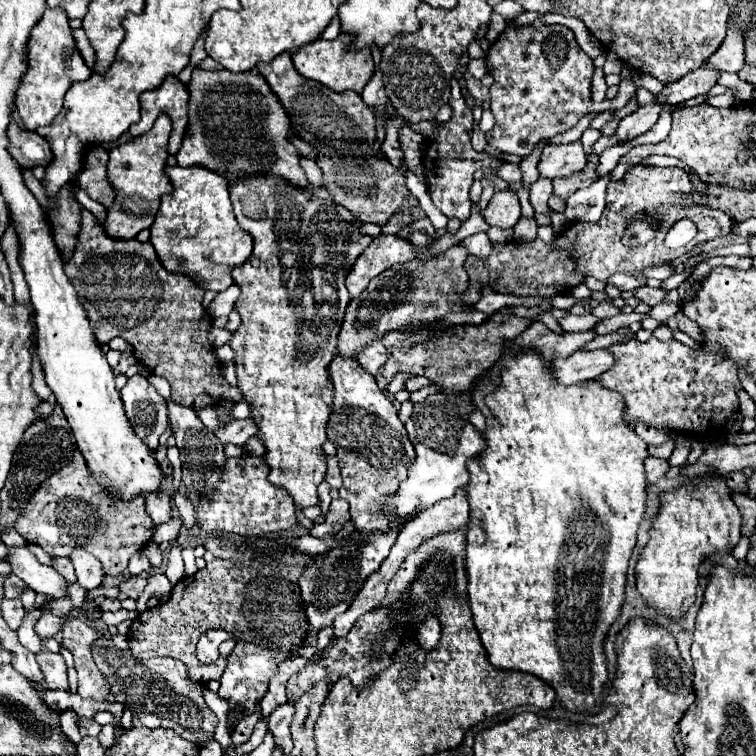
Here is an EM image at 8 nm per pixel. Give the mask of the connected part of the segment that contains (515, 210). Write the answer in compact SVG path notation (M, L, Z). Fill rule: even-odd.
M510 190L496 192L488 208L482 210L482 216L490 226L514 228L514 224L520 220L520 202L516 192L510 192Z

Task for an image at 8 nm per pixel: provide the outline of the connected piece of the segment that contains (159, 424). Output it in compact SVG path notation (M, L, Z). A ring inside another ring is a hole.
M140 374L132 376L120 394L132 428L148 444L148 448L156 450L160 434L168 428L166 400Z

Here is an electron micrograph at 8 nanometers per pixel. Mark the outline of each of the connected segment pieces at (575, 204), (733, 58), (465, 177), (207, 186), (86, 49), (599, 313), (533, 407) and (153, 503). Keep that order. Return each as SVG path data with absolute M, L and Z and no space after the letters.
M610 175L600 178L594 184L590 184L588 188L582 188L578 192L574 192L568 200L566 200L566 218L570 222L598 222L602 216L602 210L606 206L606 190L611 181Z
M728 24L724 42L720 44L718 52L712 54L704 64L708 64L708 68L716 68L716 72L738 72L746 64L744 38L734 24Z
M452 98L450 100L452 116L448 122L416 122L410 124L410 128L418 134L422 134L426 150L424 150L424 176L426 186L430 192L430 198L434 206L444 212L448 218L458 218L464 222L472 212L470 202L470 186L474 182L474 172L484 166L498 166L494 158L490 158L484 152L476 152L470 144L470 132L472 132L472 110L464 102L464 98Z
M168 166L166 168L170 182L174 186L174 194L164 196L160 210L154 218L154 224L150 226L150 242L156 248L156 254L161 264L164 264L170 272L182 272L188 274L190 278L196 280L196 284L214 290L214 292L222 292L226 290L234 280L232 280L232 268L244 264L250 254L252 254L252 236L246 234L240 224L234 218L234 210L232 210L232 202L228 196L228 186L226 180L218 174L218 172L210 172L210 168L202 168L198 166Z
M82 28L74 30L74 38L76 38L76 46L78 46L78 50L80 50L84 62L86 62L88 66L92 66L92 64L94 64L94 50L92 50L92 46L90 46L90 42L88 42L88 38L86 38L86 34L84 34L84 30L82 30Z
M600 302L598 306L594 306L592 310L590 310L590 314L594 314L596 318L610 318L610 316L616 316L620 310L618 308L614 308L612 304L608 304L608 302Z
M522 350L514 358L504 362L502 384L478 384L472 392L474 404L486 416L486 450L478 458L468 462L470 482L466 486L466 496L470 502L470 524L466 532L466 574L468 574L468 602L472 610L472 620L478 628L482 646L486 648L488 662L494 668L518 670L538 676L556 690L556 702L568 712L584 712L596 704L602 688L608 680L608 664L604 656L604 638L610 624L618 618L624 604L626 568L630 554L636 546L638 526L646 512L646 472L644 460L648 458L648 448L642 438L624 424L624 400L620 394L598 386L596 382L580 382L574 386L562 386L552 380L548 366L542 366L542 358L536 352Z
M158 492L158 496L146 496L146 512L156 526L162 524L162 522L168 522L170 512L172 512L170 498L162 492Z

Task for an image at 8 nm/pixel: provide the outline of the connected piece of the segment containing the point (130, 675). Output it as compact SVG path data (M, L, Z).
M100 636L92 644L92 656L104 678L108 680L110 694L126 710L132 712L148 728L172 728L178 736L196 746L214 742L214 730L218 726L216 714L206 706L202 690L206 684L196 684L188 676L188 668L174 658L150 658L136 660L130 650L120 650L110 638Z

